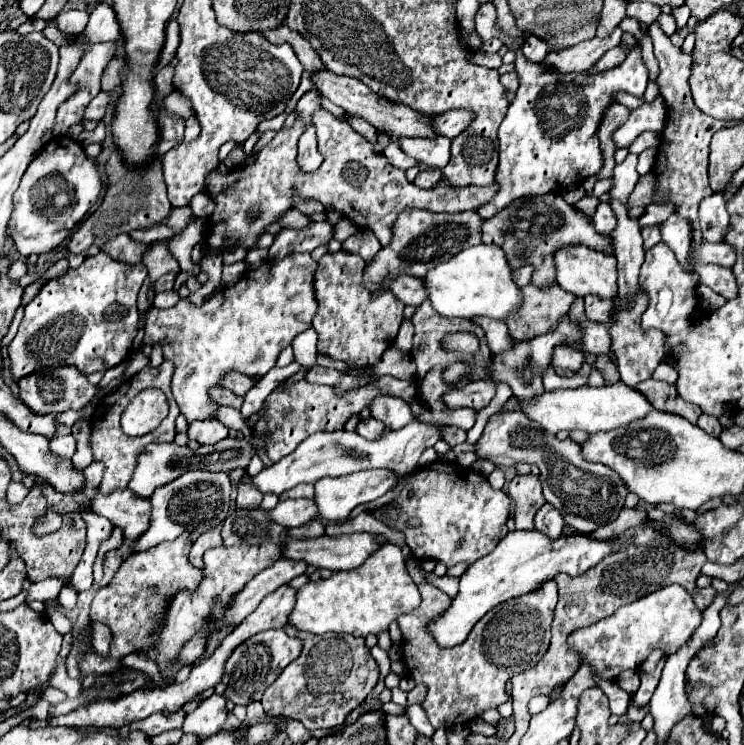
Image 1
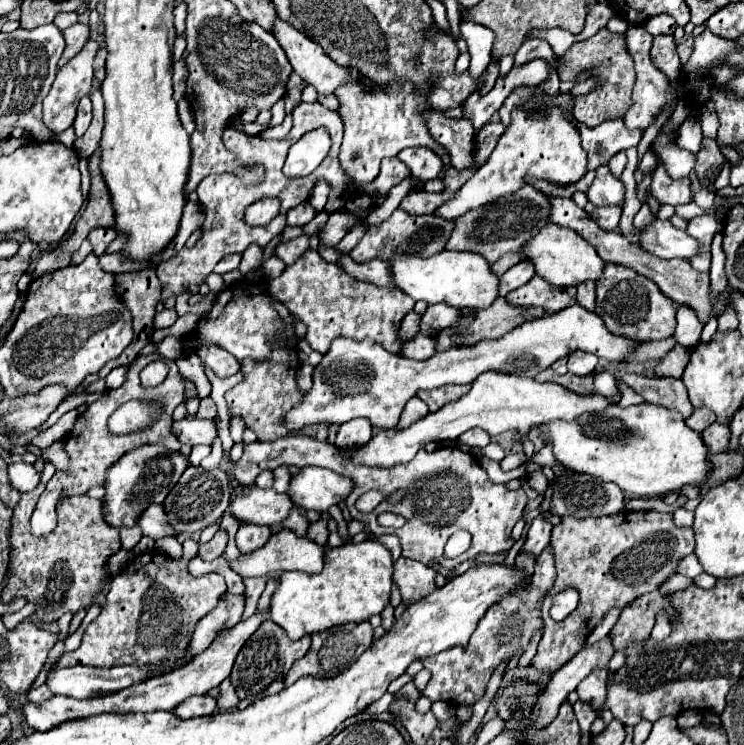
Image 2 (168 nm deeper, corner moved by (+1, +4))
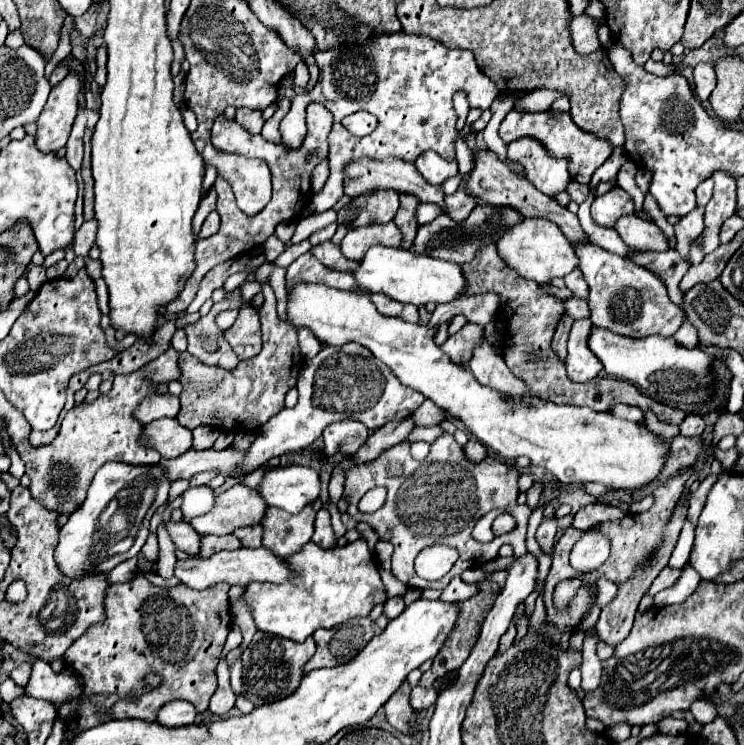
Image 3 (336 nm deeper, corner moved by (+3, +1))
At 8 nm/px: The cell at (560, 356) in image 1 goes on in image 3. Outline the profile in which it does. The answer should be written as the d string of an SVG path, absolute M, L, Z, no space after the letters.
M575 320L571 334L569 334L569 354L567 354L567 376L573 382L587 382L591 378L595 378L603 366L601 362L595 358L595 354L591 354L591 350L587 350L587 330L591 330L591 320Z

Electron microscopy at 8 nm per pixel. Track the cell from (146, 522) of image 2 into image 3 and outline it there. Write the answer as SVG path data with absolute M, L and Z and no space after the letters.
M167 520L163 522L171 540L175 542L175 546L183 552L189 552L189 554L199 554L199 534L187 524L187 522L173 522L173 520Z

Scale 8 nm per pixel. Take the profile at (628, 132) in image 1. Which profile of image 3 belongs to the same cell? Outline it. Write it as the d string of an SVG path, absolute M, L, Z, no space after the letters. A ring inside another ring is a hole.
M511 110L505 120L501 122L499 128L499 136L503 138L505 144L509 144L511 140L523 138L523 136L531 136L531 138L539 138L547 150L551 150L557 158L565 156L571 158L571 166L569 166L569 174L573 180L587 184L593 176L593 172L611 156L613 146L607 138L599 138L591 132L583 132L573 120L569 112L553 112L553 110L545 110L545 112L519 112L519 110ZM555 118L565 118L563 120L555 120Z

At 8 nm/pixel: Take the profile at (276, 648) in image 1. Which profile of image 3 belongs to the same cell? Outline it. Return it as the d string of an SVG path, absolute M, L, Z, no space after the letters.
M257 630L251 644L245 648L241 662L243 662L243 696L251 700L255 706L275 702L279 698L285 698L299 686L303 676L305 662L315 654L315 642L313 638L307 638L305 642L293 642L269 632Z

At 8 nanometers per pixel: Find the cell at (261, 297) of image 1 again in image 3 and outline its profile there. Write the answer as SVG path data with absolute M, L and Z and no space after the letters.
M243 304L235 324L223 332L225 340L231 344L235 354L241 360L253 358L261 350L261 326L259 326L259 310L251 304Z

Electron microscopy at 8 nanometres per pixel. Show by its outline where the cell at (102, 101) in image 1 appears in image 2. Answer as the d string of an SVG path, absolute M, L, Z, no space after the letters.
M83 97L79 101L79 107L77 107L77 117L75 117L75 123L73 123L73 129L75 129L75 135L81 137L87 127L91 123L91 99L89 97Z

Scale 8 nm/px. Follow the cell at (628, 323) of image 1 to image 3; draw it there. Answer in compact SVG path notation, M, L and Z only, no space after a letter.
M575 246L579 270L589 284L589 310L593 326L615 326L617 334L629 338L645 338L651 334L673 336L683 324L683 310L667 296L665 284L647 268L611 254L599 246Z

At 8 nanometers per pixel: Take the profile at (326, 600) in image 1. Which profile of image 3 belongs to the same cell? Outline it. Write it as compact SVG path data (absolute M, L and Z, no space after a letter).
M355 540L343 548L329 548L329 550L325 550L313 542L307 542L307 546L303 546L303 550L299 550L299 554L287 558L287 562L295 572L299 572L299 578L295 582L291 582L291 584L249 584L245 590L245 598L253 608L255 624L263 632L277 634L277 636L289 638L293 642L303 642L317 628L333 628L337 624L347 622L349 618L367 616L375 604L383 604L387 600L387 592L381 582L379 568L373 562L371 550L365 540Z

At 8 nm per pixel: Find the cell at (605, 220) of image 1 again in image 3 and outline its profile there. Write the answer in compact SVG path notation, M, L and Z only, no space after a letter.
M619 186L603 196L595 196L591 204L591 218L597 226L613 228L615 222L627 214L633 214L633 198Z

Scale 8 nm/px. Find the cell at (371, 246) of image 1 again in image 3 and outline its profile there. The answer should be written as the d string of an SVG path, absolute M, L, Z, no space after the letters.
M337 222L330 224L326 228L322 230L317 230L315 234L311 234L309 236L309 242L313 244L313 246L317 246L317 244L321 244L325 241L331 240L338 228Z

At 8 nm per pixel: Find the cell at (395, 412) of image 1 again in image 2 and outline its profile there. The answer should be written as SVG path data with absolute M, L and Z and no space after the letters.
M577 303L559 313L523 323L499 337L497 341L479 341L471 347L451 347L423 361L389 353L371 339L357 341L337 337L331 343L331 349L313 369L311 391L307 391L303 401L293 407L293 411L289 411L289 415L285 417L285 427L289 427L289 431L301 431L303 427L315 423L341 425L349 419L365 417L371 421L373 427L393 429L407 401L415 397L419 389L433 389L449 383L467 385L473 383L479 373L489 369L521 377L535 377L543 369L551 367L557 359L569 355L575 349L593 353L611 363L623 363L629 355L633 355L637 345L637 341L629 341L623 335L613 335L611 331L607 331L599 315L585 311Z

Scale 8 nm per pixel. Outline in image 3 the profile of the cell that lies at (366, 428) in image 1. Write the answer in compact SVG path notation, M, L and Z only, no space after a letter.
M355 420L335 422L327 426L327 430L323 432L323 440L325 440L323 450L327 456L333 456L333 454L353 456L365 444L367 436L369 436L369 430L361 422L355 422Z

